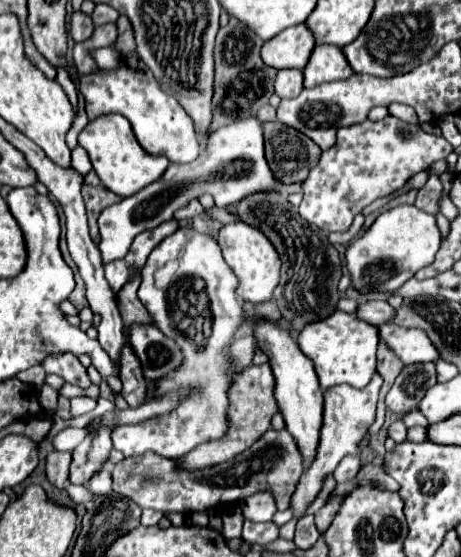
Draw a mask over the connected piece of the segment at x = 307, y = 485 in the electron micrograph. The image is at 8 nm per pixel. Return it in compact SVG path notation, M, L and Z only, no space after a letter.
M376 373L372 377L372 381L364 387L364 389L354 389L354 387L346 387L346 385L338 385L338 387L330 387L324 393L324 403L326 403L326 417L324 417L324 425L320 431L320 445L318 445L318 453L316 459L312 463L312 467L308 471L304 471L300 483L298 483L298 491L294 493L292 499L292 509L296 513L296 517L302 517L302 513L308 509L308 505L316 499L318 491L322 489L322 481L324 477L336 469L336 465L340 463L340 459L344 455L350 453L358 453L358 441L366 437L368 427L374 423L374 415L376 415L376 401L378 401L378 391L382 385L382 377Z

